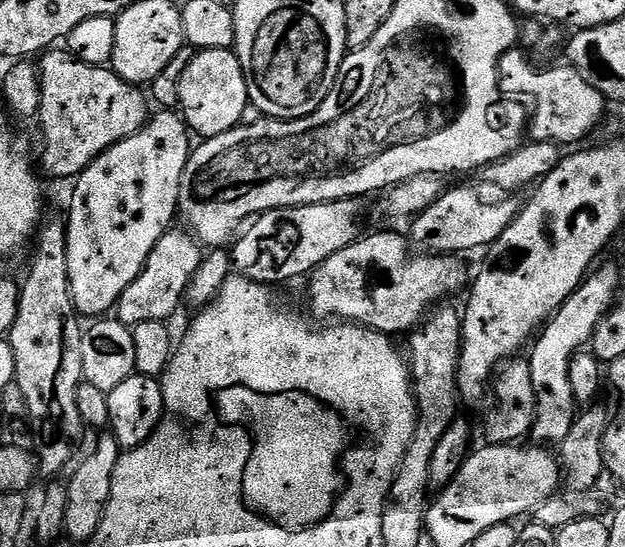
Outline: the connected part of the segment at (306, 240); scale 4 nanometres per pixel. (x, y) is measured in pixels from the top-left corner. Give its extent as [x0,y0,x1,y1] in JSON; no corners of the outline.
[233,199,362,287]

